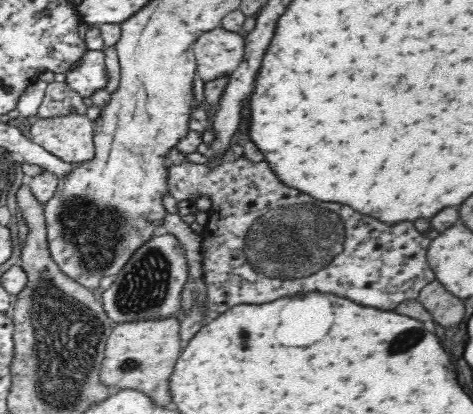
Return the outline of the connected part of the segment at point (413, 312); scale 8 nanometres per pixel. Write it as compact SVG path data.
M240 157L212 167L191 162L170 163L168 184L169 193L178 202L195 204L201 197L211 202L201 243L203 282L207 291L204 307L208 317L225 313L235 305L257 305L287 295L321 291L335 293L365 307L395 311L423 323L432 320L431 314L418 301L423 287L436 281L426 256L431 239L417 231L413 223L389 226L375 221L373 217L355 213L345 205L339 207L335 203L315 201L311 196L283 184L265 160L252 163Z

